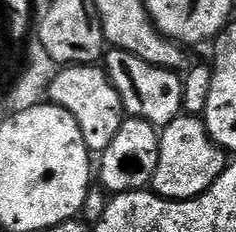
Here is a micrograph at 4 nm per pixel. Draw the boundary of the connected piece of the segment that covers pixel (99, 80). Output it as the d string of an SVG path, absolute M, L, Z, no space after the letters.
M69 65L61 68L48 88L48 101L74 115L82 131L82 139L86 139L88 152L93 155L99 155L106 147L110 147L126 116L124 104L113 87L112 80L103 68L96 65Z

